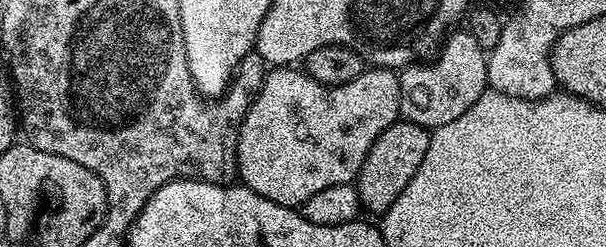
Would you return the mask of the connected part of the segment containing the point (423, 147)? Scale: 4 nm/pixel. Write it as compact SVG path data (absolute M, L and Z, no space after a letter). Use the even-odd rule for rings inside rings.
M405 121L393 123L391 127L384 129L384 133L380 133L380 137L376 137L372 149L368 149L368 157L364 157L364 165L356 180L358 196L367 212L386 212L392 201L396 201L396 197L404 193L404 185L412 181L420 161L424 161L424 153L428 153L429 140L430 131L427 128Z

